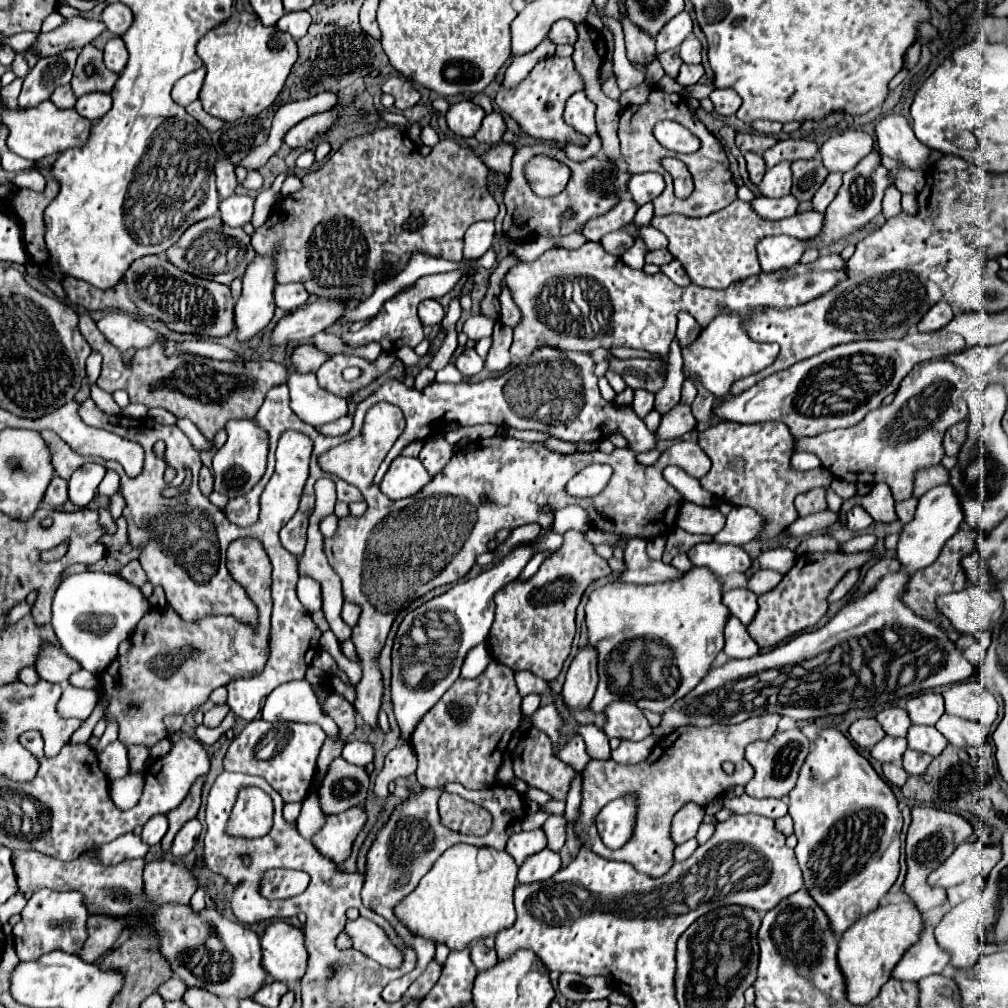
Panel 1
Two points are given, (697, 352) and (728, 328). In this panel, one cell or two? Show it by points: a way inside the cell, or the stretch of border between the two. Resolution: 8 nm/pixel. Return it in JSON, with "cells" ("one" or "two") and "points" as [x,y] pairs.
{"cells":"one","points":[[713,343]]}

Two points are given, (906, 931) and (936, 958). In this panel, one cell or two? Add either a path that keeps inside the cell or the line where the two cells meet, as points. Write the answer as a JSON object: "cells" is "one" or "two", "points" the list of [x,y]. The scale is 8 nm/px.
{"cells":"two","points":[[892,972],[904,956],[904,953],[913,944],[916,944],[917,940],[920,940],[920,934],[924,931],[924,923],[926,921]]}

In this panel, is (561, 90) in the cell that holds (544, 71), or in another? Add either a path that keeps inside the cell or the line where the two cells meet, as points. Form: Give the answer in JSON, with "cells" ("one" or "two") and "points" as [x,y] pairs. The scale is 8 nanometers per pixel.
{"cells":"one","points":[[552,81]]}

